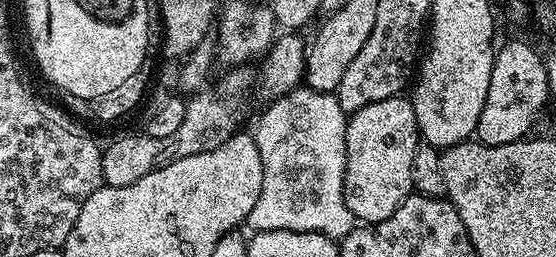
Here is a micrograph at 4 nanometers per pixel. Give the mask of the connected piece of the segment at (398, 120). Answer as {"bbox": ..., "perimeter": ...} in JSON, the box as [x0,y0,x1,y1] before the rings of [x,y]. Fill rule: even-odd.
{"bbox":[344,98,421,225],"perimeter":[[[411,98],[383,99],[348,115],[344,200],[346,209],[350,209],[353,220],[364,225],[386,221],[386,217],[390,217],[394,213],[394,209],[398,209],[398,205],[402,205],[402,201],[406,201],[406,197],[413,194],[414,188],[410,172],[414,170],[414,153],[421,142]]]}

